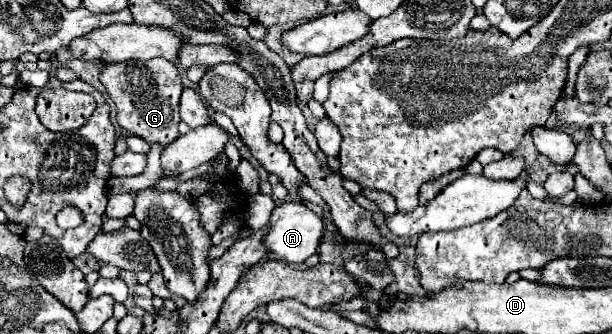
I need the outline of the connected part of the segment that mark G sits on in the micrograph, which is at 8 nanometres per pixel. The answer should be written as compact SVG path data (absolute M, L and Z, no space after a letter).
M153 58L147 62L129 60L119 64L105 64L99 80L117 106L117 122L121 128L141 136L149 144L159 142L161 146L171 144L171 140L179 136L179 96L183 92L183 84L179 68L173 62L165 58Z

